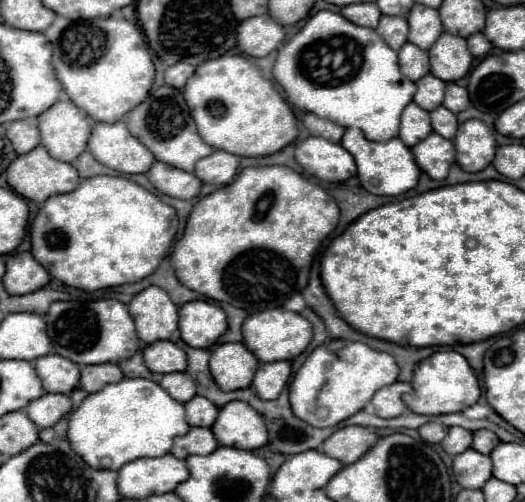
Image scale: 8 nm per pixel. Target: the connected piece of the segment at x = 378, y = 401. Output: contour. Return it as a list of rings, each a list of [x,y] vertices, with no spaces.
[[[395,382],[391,386],[381,388],[371,400],[371,406],[375,408],[375,414],[381,416],[381,418],[395,418],[395,416],[403,414],[405,404],[403,404],[401,396],[407,394],[407,392],[413,392],[413,388],[405,382]]]

